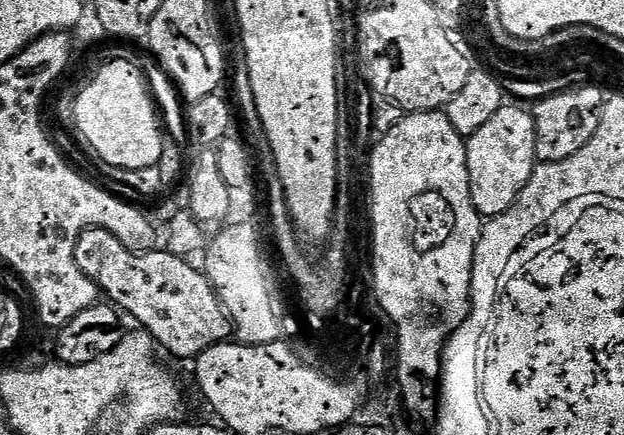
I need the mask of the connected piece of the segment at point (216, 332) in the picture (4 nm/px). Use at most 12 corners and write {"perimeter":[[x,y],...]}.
{"perimeter":[[108,230],[76,266],[111,305],[190,362],[232,321],[205,271],[130,252]]}

